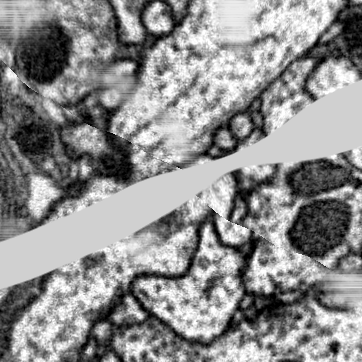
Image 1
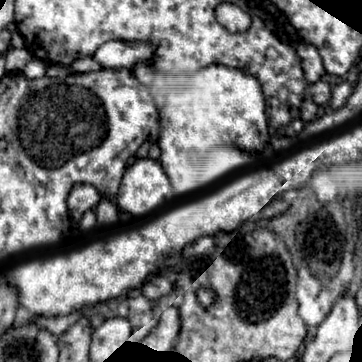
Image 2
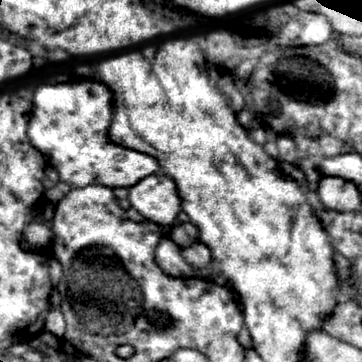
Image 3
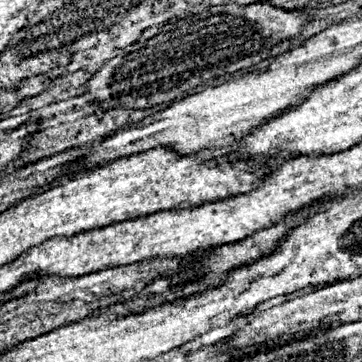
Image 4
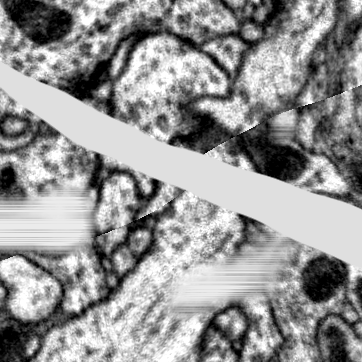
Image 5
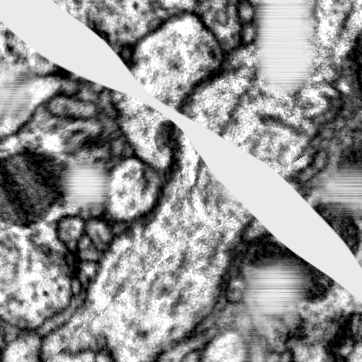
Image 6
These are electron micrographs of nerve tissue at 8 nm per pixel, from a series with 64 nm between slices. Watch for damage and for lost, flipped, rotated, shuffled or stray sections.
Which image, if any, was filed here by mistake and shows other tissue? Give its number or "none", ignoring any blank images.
4

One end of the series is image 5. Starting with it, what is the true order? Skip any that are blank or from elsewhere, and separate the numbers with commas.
5, 1, 3, 2, 6

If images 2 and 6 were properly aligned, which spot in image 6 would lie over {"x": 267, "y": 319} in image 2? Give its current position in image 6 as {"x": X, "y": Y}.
{"x": 330, "y": 287}

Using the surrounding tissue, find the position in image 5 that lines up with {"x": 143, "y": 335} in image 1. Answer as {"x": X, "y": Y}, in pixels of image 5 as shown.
{"x": 207, "y": 27}

